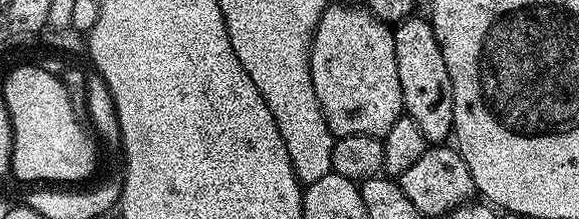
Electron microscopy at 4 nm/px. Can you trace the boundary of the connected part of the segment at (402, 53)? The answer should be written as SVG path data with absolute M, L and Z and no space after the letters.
M410 17L392 28L395 41L395 61L399 69L401 106L423 129L426 144L441 145L453 135L453 90L447 65L443 65L443 53L428 18Z

